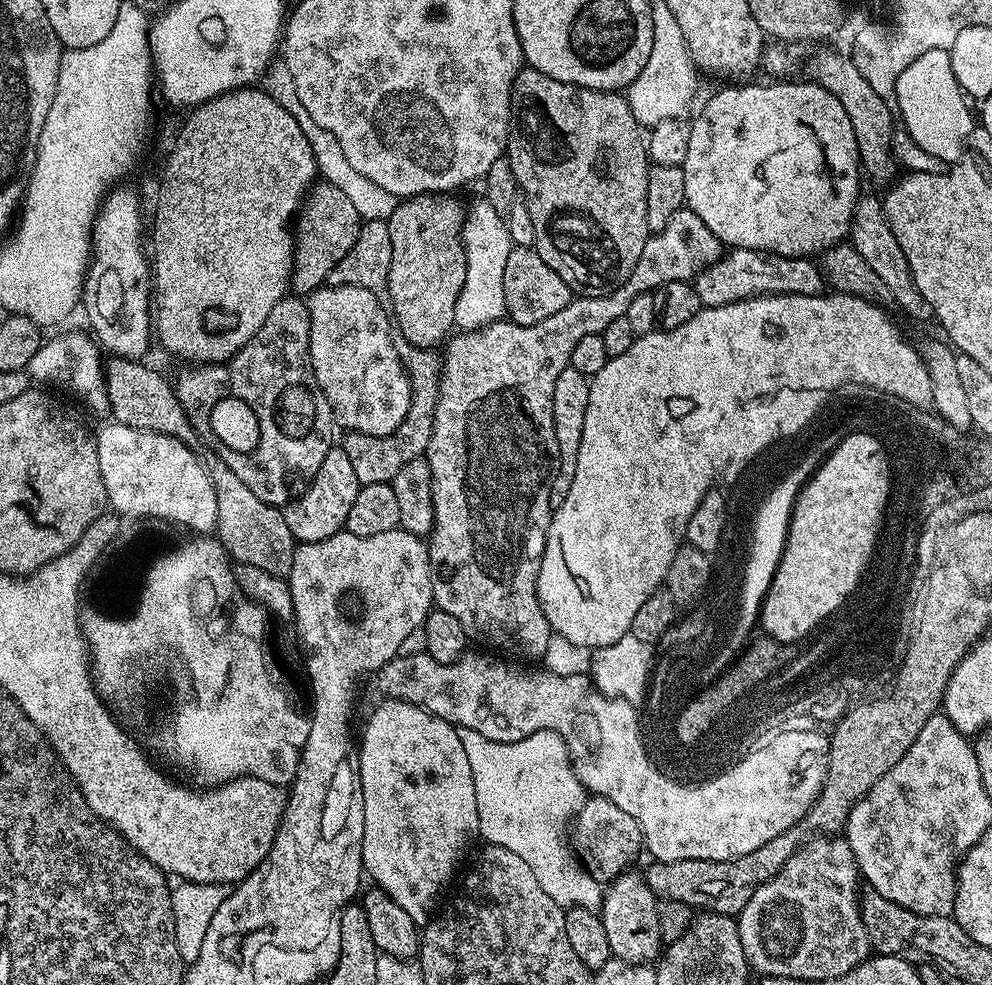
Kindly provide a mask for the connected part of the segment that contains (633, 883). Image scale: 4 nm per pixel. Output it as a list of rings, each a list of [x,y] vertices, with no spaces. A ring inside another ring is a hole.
[[[636,870],[623,872],[607,885],[602,896],[602,903],[598,909],[602,918],[602,926],[606,926],[606,939],[610,942],[610,950],[613,956],[622,958],[626,962],[646,964],[655,961],[661,955],[665,947],[662,934],[658,930],[658,898],[650,890],[643,875]]]

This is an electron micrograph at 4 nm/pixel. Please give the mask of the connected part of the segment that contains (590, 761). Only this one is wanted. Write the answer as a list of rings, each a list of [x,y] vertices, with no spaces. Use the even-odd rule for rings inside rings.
[[[423,650],[412,652],[409,656],[401,654],[390,662],[386,662],[386,666],[382,666],[375,672],[376,688],[381,692],[379,694],[381,697],[389,700],[405,700],[414,706],[426,709],[427,712],[442,718],[448,724],[456,725],[457,729],[469,728],[472,732],[482,734],[482,738],[494,742],[518,742],[519,739],[524,739],[528,735],[534,734],[535,731],[553,731],[560,735],[565,740],[566,750],[572,760],[572,769],[576,772],[579,780],[584,783],[585,789],[592,796],[601,796],[614,802],[614,806],[626,810],[626,814],[630,814],[630,818],[634,818],[634,822],[638,822],[643,847],[646,849],[647,855],[648,852],[652,855],[653,861],[737,860],[739,856],[750,854],[750,850],[758,850],[758,846],[766,846],[766,842],[770,842],[774,838],[778,838],[778,834],[790,830],[790,826],[794,826],[810,811],[812,804],[816,801],[816,795],[819,794],[820,788],[824,785],[826,770],[828,769],[828,749],[823,744],[824,740],[820,740],[820,736],[800,736],[800,732],[792,731],[792,736],[776,736],[776,740],[772,740],[772,744],[768,744],[768,748],[760,748],[760,752],[756,752],[756,756],[752,756],[752,760],[744,760],[744,764],[740,764],[740,768],[736,768],[736,772],[728,772],[728,776],[724,776],[724,780],[716,780],[716,784],[708,784],[708,788],[696,788],[696,792],[692,792],[692,788],[676,788],[676,784],[668,784],[668,780],[660,780],[660,776],[656,776],[656,772],[652,772],[652,768],[648,768],[648,760],[643,760],[642,754],[639,753],[638,742],[634,742],[633,707],[629,706],[626,701],[609,704],[607,696],[598,691],[596,685],[587,675],[559,676],[547,670],[527,672],[524,669],[527,667],[517,666],[515,663],[505,662],[500,658],[493,658],[491,655],[481,654],[479,651],[476,651],[477,653],[472,651],[476,650],[465,651],[464,655],[457,658],[452,664],[434,662],[434,658],[430,658],[428,653]]]

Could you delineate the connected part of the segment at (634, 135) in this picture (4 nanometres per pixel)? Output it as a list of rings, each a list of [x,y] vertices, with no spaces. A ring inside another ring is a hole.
[[[521,67],[520,72],[514,78],[514,86],[510,94],[510,122],[508,123],[506,159],[514,170],[514,178],[516,179],[519,195],[524,197],[530,212],[538,210],[534,206],[534,202],[532,202],[532,190],[544,190],[542,192],[542,204],[540,204],[540,210],[542,210],[540,222],[544,222],[544,220],[548,222],[550,220],[548,218],[550,216],[548,210],[558,210],[558,214],[562,210],[564,218],[556,218],[558,220],[558,234],[556,234],[558,238],[548,238],[548,236],[554,236],[554,234],[548,234],[550,228],[554,228],[554,226],[538,226],[538,224],[534,224],[534,230],[538,230],[538,239],[534,247],[536,250],[542,250],[543,253],[548,252],[548,250],[564,252],[564,246],[566,246],[568,254],[541,254],[542,262],[546,262],[546,266],[550,266],[550,270],[554,270],[554,274],[558,274],[558,278],[562,278],[562,282],[566,282],[566,286],[571,288],[573,293],[579,294],[584,298],[589,296],[606,296],[618,286],[622,286],[622,282],[626,282],[626,278],[630,278],[638,258],[642,258],[642,246],[646,246],[650,235],[646,226],[646,178],[648,177],[650,167],[648,146],[642,126],[636,121],[634,114],[630,110],[627,95],[620,92],[599,92],[593,88],[577,88],[575,84],[558,82],[554,78],[542,74],[536,68]]]

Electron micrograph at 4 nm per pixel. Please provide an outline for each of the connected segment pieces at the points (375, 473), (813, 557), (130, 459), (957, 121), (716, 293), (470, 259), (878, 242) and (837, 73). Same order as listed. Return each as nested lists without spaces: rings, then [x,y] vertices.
[[[432,350],[412,355],[416,356],[407,357],[406,360],[406,371],[412,382],[412,401],[402,426],[398,426],[398,430],[389,436],[366,436],[357,432],[348,432],[345,440],[342,441],[346,458],[350,458],[350,463],[354,466],[354,474],[362,486],[391,484],[394,474],[398,474],[398,470],[402,470],[406,462],[419,460],[428,451],[430,434],[434,426],[434,410],[438,402],[442,360]]]
[[[857,434],[856,440],[848,436],[837,444],[801,489],[793,506],[784,552],[760,607],[759,627],[764,627],[772,642],[779,645],[812,628],[812,624],[816,624],[828,608],[836,608],[840,596],[852,588],[856,572],[860,572],[864,556],[868,556],[868,544],[872,544],[872,528],[876,528],[880,504],[884,504],[884,484],[888,484],[888,480],[884,480],[884,456],[880,456],[880,448],[876,448],[876,440]]]
[[[108,422],[101,432],[95,433],[95,437],[98,470],[102,470],[102,482],[113,513],[121,517],[153,516],[156,520],[185,524],[196,534],[213,531],[212,483],[201,457],[196,457],[189,445],[176,436],[138,430],[115,422]]]
[[[939,48],[930,54],[926,54],[922,60],[918,60],[900,80],[900,102],[904,115],[900,120],[902,126],[905,126],[913,142],[930,157],[943,161],[945,164],[957,163],[964,154],[964,139],[966,139],[973,126],[976,126],[976,120],[972,111],[968,110],[969,103],[954,78],[954,72],[950,67],[948,50]]]
[[[734,248],[725,251],[708,268],[703,268],[696,275],[694,287],[701,305],[713,308],[737,304],[739,300],[755,296],[818,296],[825,291],[826,281],[823,271],[811,259]]]
[[[479,198],[467,209],[464,217],[464,254],[466,256],[466,280],[458,294],[458,302],[454,302],[455,327],[460,330],[475,330],[484,328],[496,320],[505,319],[504,287],[502,274],[506,274],[506,258],[510,258],[510,250],[514,247],[510,238],[507,219],[494,206],[490,206],[487,198]]]
[[[863,195],[857,201],[855,212],[851,218],[851,230],[848,235],[849,243],[852,243],[860,257],[865,259],[870,270],[881,278],[891,294],[891,301],[910,318],[924,322],[933,319],[929,303],[926,302],[918,288],[914,285],[913,276],[909,272],[909,266],[905,255],[902,253],[898,240],[890,230],[883,216],[883,203],[876,196]]]
[[[820,52],[815,56],[816,53],[810,60],[810,68],[812,64],[811,79],[815,83],[821,84],[830,94],[834,94],[834,98],[838,98],[838,102],[842,102],[842,110],[846,110],[846,114],[850,118],[850,126],[854,126],[854,138],[856,139],[856,148],[860,151],[860,167],[863,175],[867,179],[869,176],[872,180],[889,179],[888,181],[891,181],[897,175],[896,164],[892,161],[892,120],[894,121],[894,112],[874,92],[874,86],[870,86],[870,82],[866,82],[866,78],[862,78],[862,74],[858,74],[858,66],[854,66],[851,55],[844,53],[843,56],[840,52]]]

